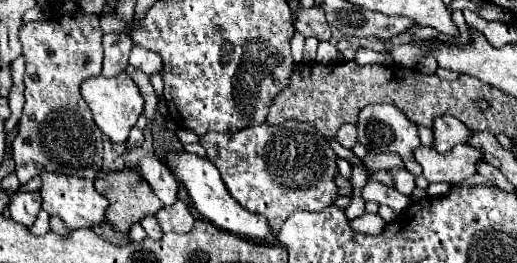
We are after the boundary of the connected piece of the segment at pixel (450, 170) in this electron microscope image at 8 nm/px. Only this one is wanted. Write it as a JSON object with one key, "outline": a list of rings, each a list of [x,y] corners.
{"outline":[[[419,145],[413,151],[415,161],[427,171],[429,183],[449,183],[453,187],[463,185],[477,171],[477,161],[483,161],[481,149],[471,145],[455,145],[449,153],[437,153],[431,147]]]}

